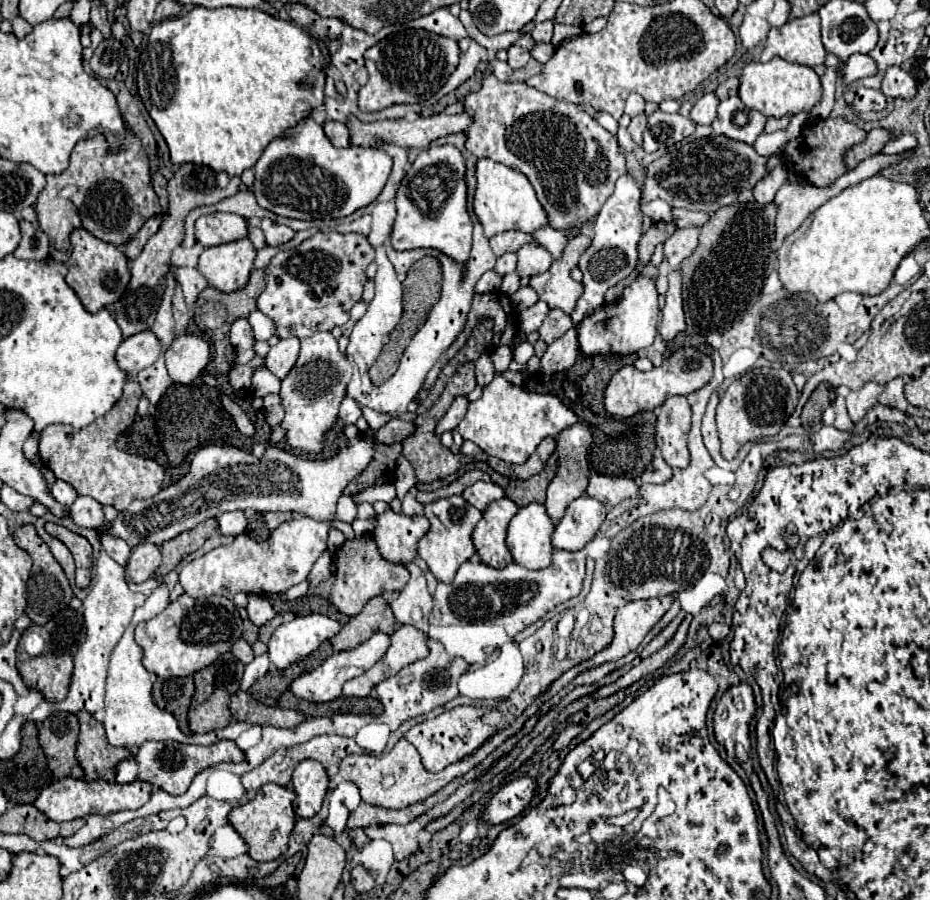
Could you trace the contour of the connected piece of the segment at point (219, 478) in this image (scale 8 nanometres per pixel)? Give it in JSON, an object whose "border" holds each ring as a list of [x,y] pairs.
{"border":[[[357,439],[347,449],[339,451],[333,459],[301,459],[287,451],[267,447],[263,459],[237,447],[201,447],[183,479],[161,489],[153,499],[133,501],[127,511],[111,525],[111,533],[125,539],[129,547],[137,547],[143,541],[161,545],[195,525],[217,517],[225,511],[291,511],[303,513],[315,521],[333,521],[337,499],[347,483],[363,473],[375,453],[371,439]]]}

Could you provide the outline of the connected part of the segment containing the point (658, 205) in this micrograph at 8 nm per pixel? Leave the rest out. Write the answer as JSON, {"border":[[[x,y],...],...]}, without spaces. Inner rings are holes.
{"border":[[[655,199],[655,201],[645,203],[645,205],[641,207],[641,211],[643,211],[647,217],[651,217],[653,221],[665,221],[665,223],[673,221],[673,207],[671,207],[669,203],[661,201],[661,199]]]}

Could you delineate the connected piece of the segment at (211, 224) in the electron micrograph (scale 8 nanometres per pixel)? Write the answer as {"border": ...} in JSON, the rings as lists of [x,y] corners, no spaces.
{"border":[[[211,213],[195,223],[195,237],[203,247],[213,247],[221,243],[231,243],[237,239],[245,239],[247,219],[235,213]]]}

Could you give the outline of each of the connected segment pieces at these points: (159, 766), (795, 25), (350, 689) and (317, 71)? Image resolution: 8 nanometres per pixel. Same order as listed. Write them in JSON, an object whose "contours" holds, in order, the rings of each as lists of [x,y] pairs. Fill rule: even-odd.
{"contours":[[[[147,741],[141,745],[137,755],[133,759],[121,761],[117,765],[117,783],[133,783],[133,781],[149,781],[153,787],[159,787],[171,795],[179,795],[187,791],[187,785],[191,785],[195,773],[223,763],[223,761],[243,761],[243,751],[235,745],[235,741],[217,741],[209,747],[201,745],[183,745],[177,741],[167,743],[155,743]]],[[[811,13],[799,19],[791,19],[781,27],[771,27],[761,61],[767,63],[773,57],[807,67],[823,65],[827,51],[821,43],[819,15]]],[[[399,625],[391,635],[391,645],[381,661],[369,671],[351,679],[343,687],[345,697],[367,697],[381,681],[397,675],[405,665],[429,655],[427,635],[413,625]]],[[[195,7],[151,29],[147,47],[139,55],[137,87],[145,109],[169,145],[173,165],[197,163],[233,177],[251,169],[275,137],[281,137],[323,103],[325,51],[333,53],[337,49],[339,41],[323,47],[303,27],[259,9]]]]}

